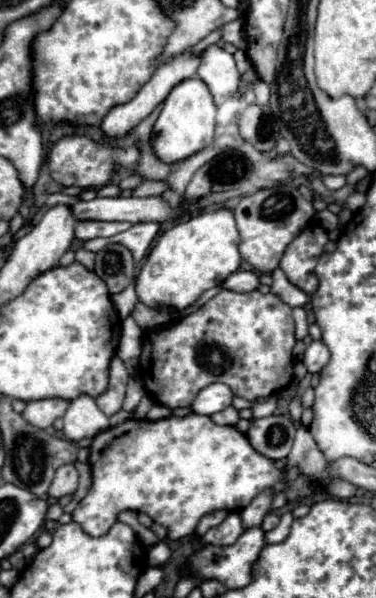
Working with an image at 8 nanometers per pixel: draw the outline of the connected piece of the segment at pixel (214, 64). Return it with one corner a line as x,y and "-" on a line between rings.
209,46
203,52
197,76
207,84
215,104
231,98
239,86
239,72
235,68
233,54
225,52
221,46

